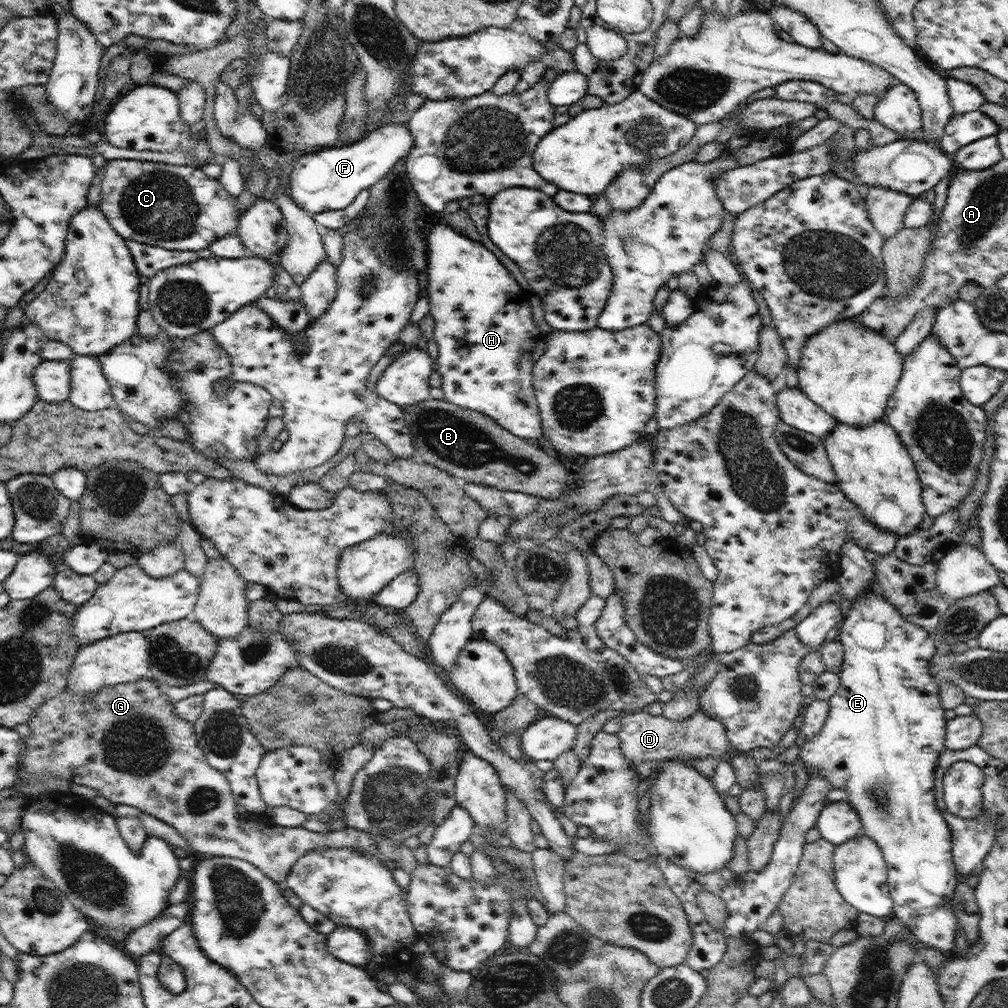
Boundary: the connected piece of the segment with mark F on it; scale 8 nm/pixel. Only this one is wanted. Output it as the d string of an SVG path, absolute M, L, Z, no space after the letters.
M408 121L390 122L365 138L348 146L331 146L313 153L299 154L292 164L290 196L294 202L313 216L328 210L346 208L365 188L380 182L396 162L404 162L414 148Z

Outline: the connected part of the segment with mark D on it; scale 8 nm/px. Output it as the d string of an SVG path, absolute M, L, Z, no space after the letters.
M700 708L693 716L686 718L686 720L680 720L680 722L672 722L672 720L668 720L664 716L650 715L646 710L636 712L636 714L629 712L623 715L622 728L620 728L616 736L620 739L622 752L633 766L637 766L644 761L655 764L670 758L720 758L730 748L724 724L714 720L714 718L710 718L710 716L706 716Z

